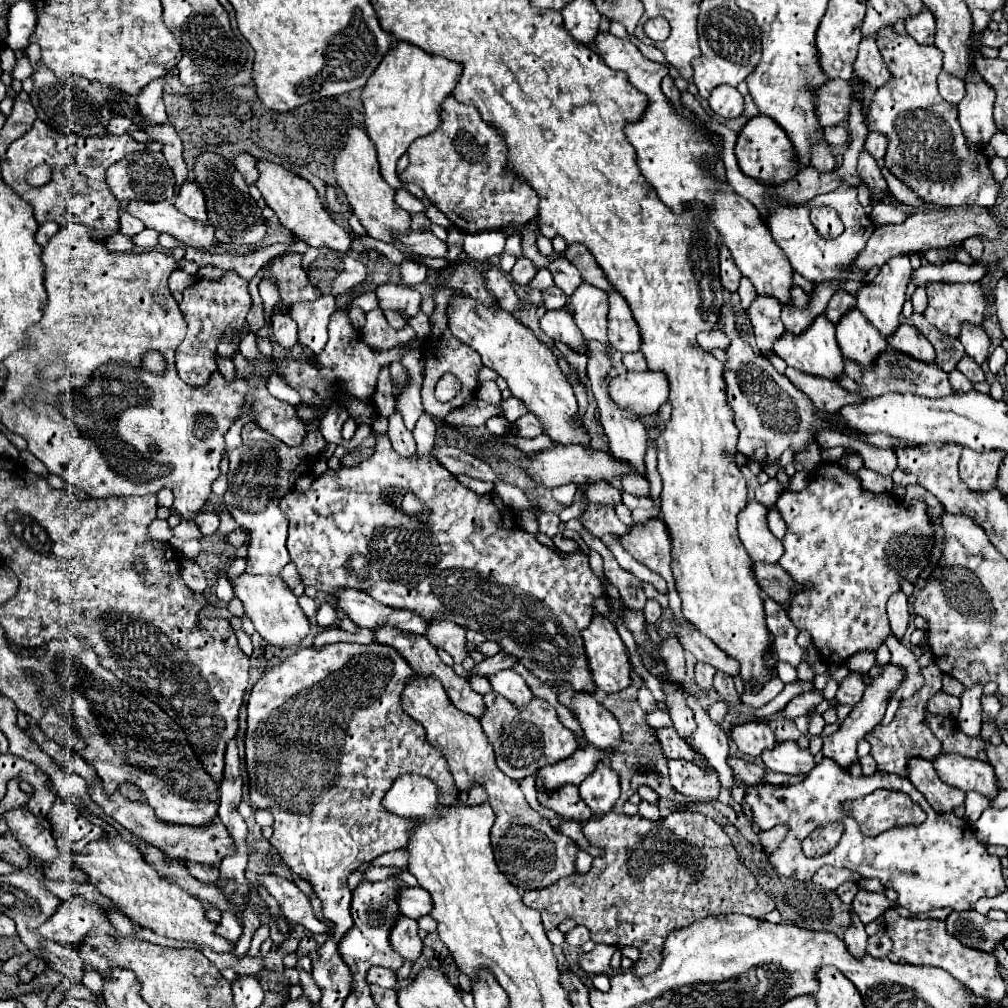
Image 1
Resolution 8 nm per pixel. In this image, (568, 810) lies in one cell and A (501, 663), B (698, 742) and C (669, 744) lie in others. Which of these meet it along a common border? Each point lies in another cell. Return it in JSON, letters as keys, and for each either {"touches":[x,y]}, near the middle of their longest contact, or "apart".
{"A":"apart","B":"apart","C":"apart"}

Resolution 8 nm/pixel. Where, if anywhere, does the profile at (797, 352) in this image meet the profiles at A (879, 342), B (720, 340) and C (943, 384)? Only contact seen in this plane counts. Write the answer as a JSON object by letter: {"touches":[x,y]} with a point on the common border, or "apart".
{"A":{"touches":[837,341]},"B":"apart","C":{"touches":[842,368]}}

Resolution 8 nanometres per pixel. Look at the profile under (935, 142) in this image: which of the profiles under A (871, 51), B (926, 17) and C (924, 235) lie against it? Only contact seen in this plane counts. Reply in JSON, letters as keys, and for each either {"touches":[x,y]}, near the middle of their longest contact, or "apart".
{"A":{"touches":[884,63]},"B":{"touches":[919,42]},"C":{"touches":[960,206]}}

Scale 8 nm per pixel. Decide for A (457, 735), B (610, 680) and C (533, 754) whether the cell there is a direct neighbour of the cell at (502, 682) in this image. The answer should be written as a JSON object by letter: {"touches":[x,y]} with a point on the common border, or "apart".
{"A":"apart","B":"apart","C":{"touches":[509,700]}}

